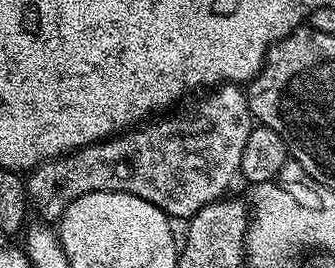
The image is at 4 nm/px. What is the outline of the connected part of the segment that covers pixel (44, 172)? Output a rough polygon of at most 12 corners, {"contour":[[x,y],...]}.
{"contour":[[233,82],[43,161],[27,196],[57,222],[83,194],[171,218],[222,199],[255,126]]}

